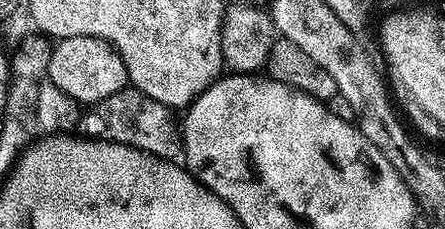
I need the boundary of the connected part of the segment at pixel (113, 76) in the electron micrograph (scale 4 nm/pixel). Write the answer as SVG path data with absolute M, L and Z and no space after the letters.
M92 36L55 40L49 54L47 80L60 90L65 90L69 98L79 101L83 106L101 102L101 98L109 98L109 94L117 94L117 90L126 88L129 84L125 64L114 48Z

